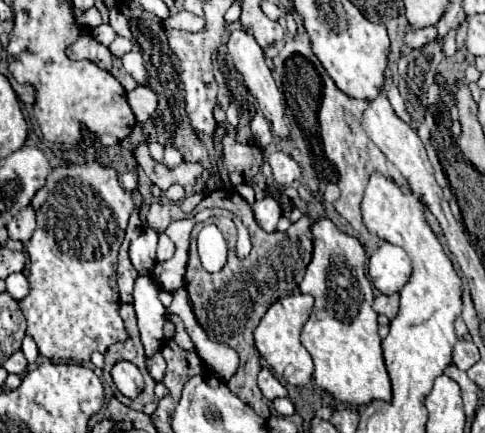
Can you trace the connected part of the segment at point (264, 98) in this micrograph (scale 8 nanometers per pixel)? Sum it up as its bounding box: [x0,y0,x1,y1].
[227,28,289,138]

